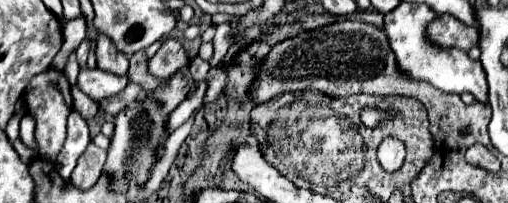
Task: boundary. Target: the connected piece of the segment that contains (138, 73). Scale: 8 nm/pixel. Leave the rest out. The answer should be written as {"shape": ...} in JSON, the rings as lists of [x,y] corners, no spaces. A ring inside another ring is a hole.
{"shape":[[[137,51],[137,53],[131,57],[129,71],[131,71],[131,73],[129,73],[131,83],[139,83],[145,91],[151,91],[151,89],[155,89],[159,83],[163,83],[163,81],[155,79],[155,77],[151,77],[151,75],[147,73],[147,55],[145,55],[145,51]]]}

